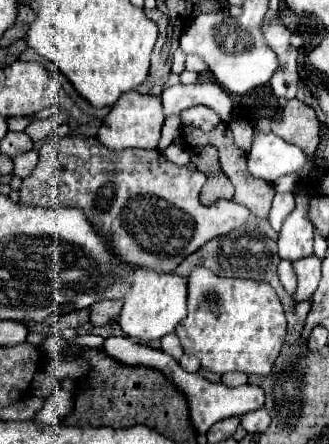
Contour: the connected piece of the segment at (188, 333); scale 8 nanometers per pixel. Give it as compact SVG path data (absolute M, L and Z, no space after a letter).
M195 268L189 276L189 314L175 332L181 338L185 354L201 360L201 366L213 374L233 370L265 376L271 372L285 338L285 314L275 290L267 282L241 278L219 278L207 268Z

